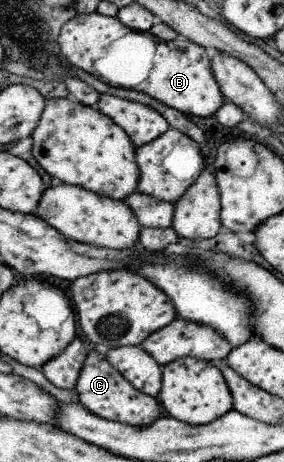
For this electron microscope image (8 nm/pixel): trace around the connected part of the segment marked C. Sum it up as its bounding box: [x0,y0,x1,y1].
[74,348,161,427]

